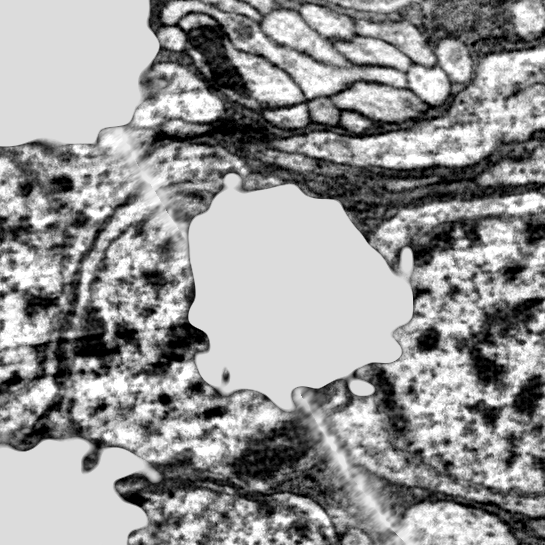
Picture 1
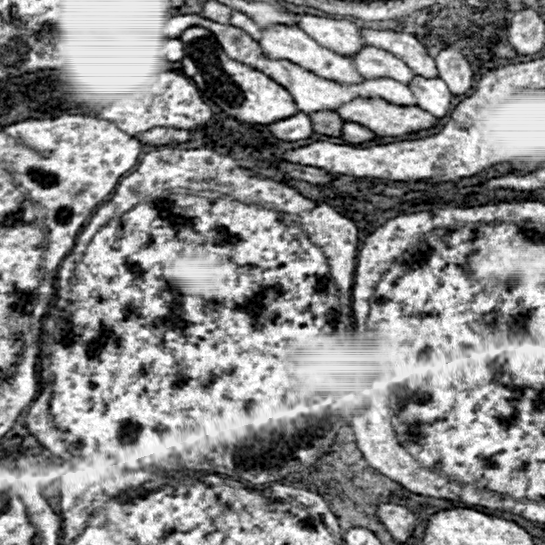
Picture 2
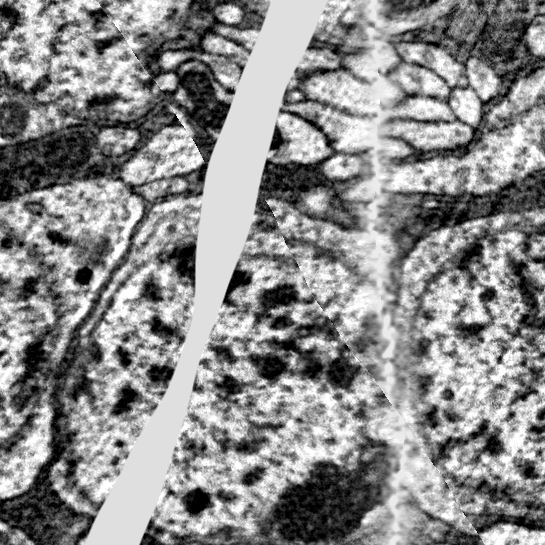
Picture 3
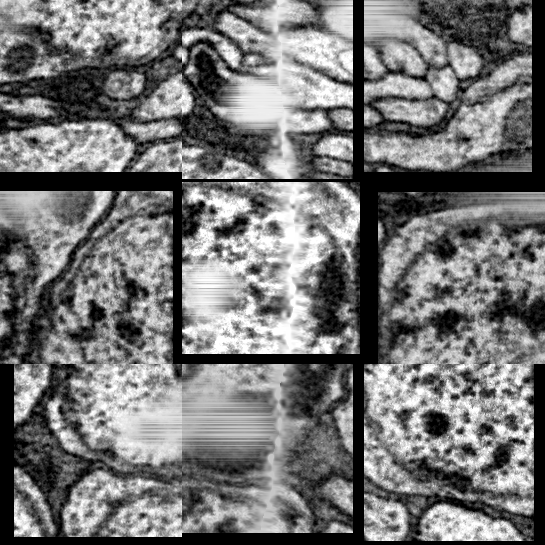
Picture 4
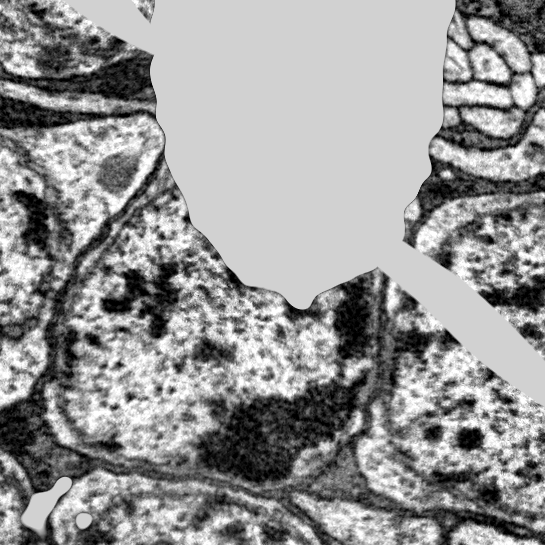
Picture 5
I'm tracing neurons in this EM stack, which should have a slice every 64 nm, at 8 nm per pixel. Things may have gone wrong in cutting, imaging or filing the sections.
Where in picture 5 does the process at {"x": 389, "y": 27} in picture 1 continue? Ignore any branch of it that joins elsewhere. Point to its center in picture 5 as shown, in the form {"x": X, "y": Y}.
{"x": 511, "y": 47}

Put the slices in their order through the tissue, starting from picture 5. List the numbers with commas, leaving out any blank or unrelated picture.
5, 4, 3, 2, 1

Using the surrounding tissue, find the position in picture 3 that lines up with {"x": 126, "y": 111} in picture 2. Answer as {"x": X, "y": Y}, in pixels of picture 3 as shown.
{"x": 133, "y": 165}

